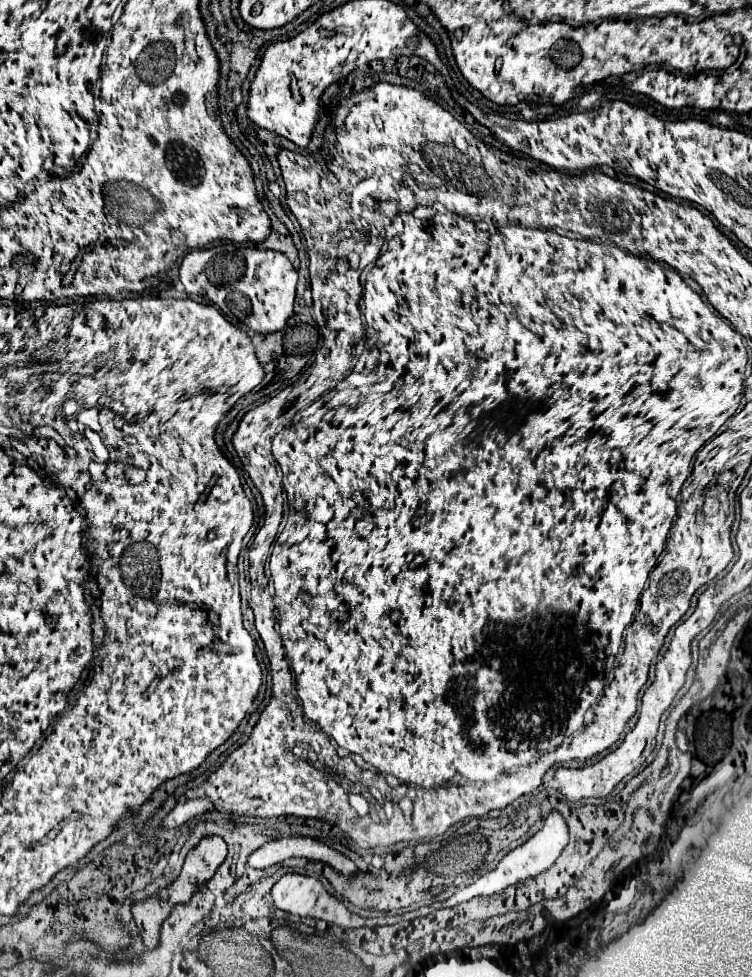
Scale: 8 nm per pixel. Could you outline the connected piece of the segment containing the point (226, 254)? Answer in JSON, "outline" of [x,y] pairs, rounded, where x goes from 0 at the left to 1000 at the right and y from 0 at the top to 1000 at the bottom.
{"outline":[[[293,250],[247,260],[237,280],[250,301],[277,305],[303,328],[322,330],[346,342],[375,338],[391,321],[396,280],[375,258]]]}

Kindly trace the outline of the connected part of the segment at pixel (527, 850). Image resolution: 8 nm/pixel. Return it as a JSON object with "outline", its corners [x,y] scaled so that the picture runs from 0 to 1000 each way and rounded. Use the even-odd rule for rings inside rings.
{"outline":[[[734,831],[734,833],[729,833],[729,837],[723,839],[723,845],[721,845],[699,864],[694,864],[694,866],[684,868],[681,872],[676,872],[654,893],[644,895],[644,897],[636,899],[630,905],[614,909],[614,911],[606,913],[601,919],[596,919],[596,921],[590,921],[590,923],[585,923],[585,925],[582,925],[582,923],[580,923],[580,925],[572,925],[572,927],[569,927],[569,933],[572,933],[572,931],[582,931],[582,929],[606,927],[606,925],[620,923],[620,921],[633,919],[633,917],[654,917],[654,915],[660,915],[660,913],[673,911],[676,907],[689,905],[691,901],[707,899],[707,897],[723,893],[723,890],[729,890],[729,888],[739,882],[739,878],[745,876],[745,872],[747,872],[747,868],[750,868],[753,864],[755,864],[755,845],[753,845],[750,837],[747,837],[742,831]]]}

